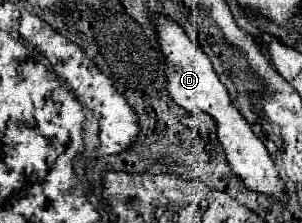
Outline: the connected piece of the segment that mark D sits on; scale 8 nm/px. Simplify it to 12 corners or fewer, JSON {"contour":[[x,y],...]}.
{"contour":[[155,18],[167,90],[209,112],[233,174],[283,200],[267,148],[231,104],[209,58]]}

